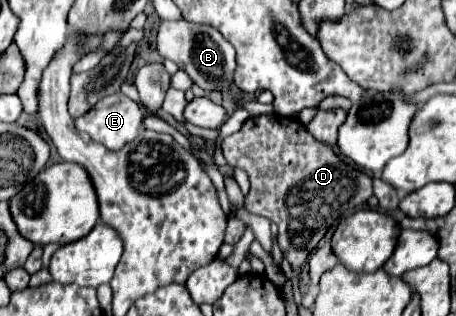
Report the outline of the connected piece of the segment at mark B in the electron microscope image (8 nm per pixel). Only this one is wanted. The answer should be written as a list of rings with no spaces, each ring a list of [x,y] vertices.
[[[185,19],[181,21],[161,21],[159,33],[157,33],[157,51],[163,59],[171,59],[183,69],[195,85],[199,85],[203,91],[229,91],[233,85],[233,73],[235,73],[235,49],[233,45],[213,27],[209,25],[197,25],[189,23]]]

